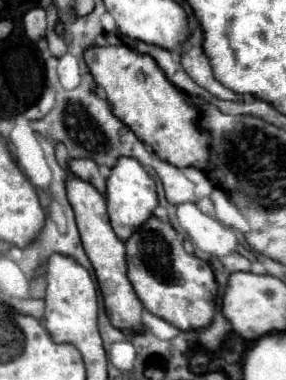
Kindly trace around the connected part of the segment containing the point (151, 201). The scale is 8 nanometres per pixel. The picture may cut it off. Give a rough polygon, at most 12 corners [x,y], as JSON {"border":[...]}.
{"border":[[121,157],[107,179],[115,235],[127,241],[153,215],[155,181]]}

